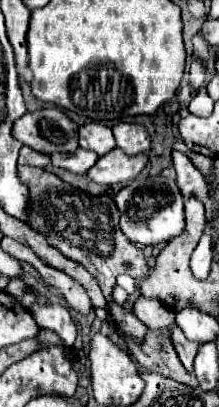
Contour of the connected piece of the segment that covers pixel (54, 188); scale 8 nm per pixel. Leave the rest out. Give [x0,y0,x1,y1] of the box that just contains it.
[17,165,149,339]

